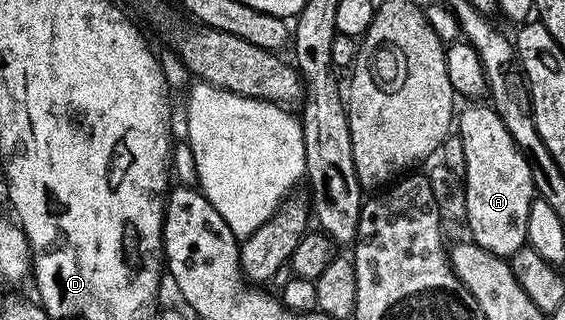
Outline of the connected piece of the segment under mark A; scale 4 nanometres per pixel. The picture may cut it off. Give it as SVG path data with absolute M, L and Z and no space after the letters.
M469 104L465 111L460 111L455 122L455 130L463 144L463 156L465 157L465 177L463 179L466 196L466 214L464 221L469 222L469 230L472 241L483 247L487 252L497 254L503 259L512 259L515 252L519 252L527 244L528 236L528 212L530 203L535 198L533 181L531 180L531 168L527 168L527 160L523 160L523 152L511 140L511 132L492 105L477 106L481 104Z

